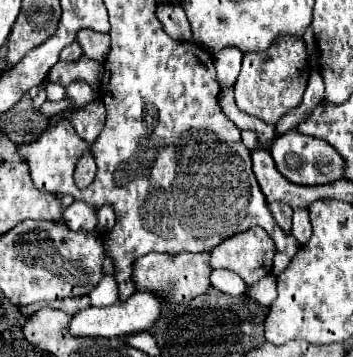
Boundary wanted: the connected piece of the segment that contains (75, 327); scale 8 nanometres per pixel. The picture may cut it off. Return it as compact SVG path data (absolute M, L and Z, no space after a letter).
M135 292L129 300L121 302L117 300L113 306L91 306L87 310L81 310L73 316L73 320L69 322L67 330L69 334L77 336L77 338L85 338L85 336L101 336L101 338L115 338L115 336L127 336L127 334L137 334L143 330L149 330L153 326L153 322L159 318L161 314L161 300L151 294L151 292Z

